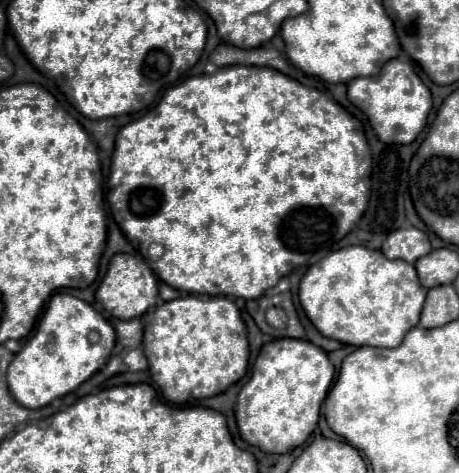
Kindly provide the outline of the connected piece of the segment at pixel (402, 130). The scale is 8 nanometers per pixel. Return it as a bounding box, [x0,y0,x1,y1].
[347,58,431,145]

